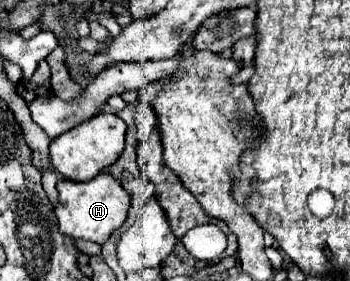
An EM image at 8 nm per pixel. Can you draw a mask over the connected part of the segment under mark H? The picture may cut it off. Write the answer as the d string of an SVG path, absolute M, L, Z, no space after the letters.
M102 172L88 182L72 182L72 180L58 182L58 206L54 208L54 214L58 218L60 234L64 236L104 244L124 224L128 208L130 208L130 196L124 192L120 182L114 180L110 174Z

